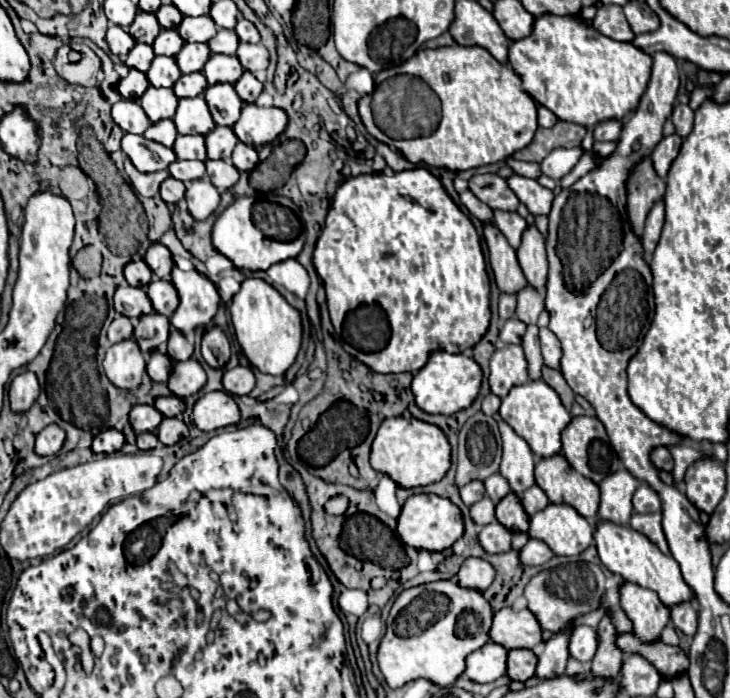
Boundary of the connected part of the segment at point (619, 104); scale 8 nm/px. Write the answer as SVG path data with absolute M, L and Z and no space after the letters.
M546 14L534 22L534 30L530 36L512 42L510 66L520 76L522 88L538 104L552 110L560 120L592 128L604 120L622 120L636 110L640 96L644 94L650 80L652 58L646 52L630 46L630 42L616 42L612 38L606 38L592 26L584 26L578 16Z

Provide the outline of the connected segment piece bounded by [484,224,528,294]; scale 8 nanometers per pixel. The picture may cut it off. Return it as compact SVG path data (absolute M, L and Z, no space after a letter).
M492 224L484 226L484 240L488 246L488 260L498 290L504 294L520 292L528 282L518 266L516 250L506 242L504 234Z

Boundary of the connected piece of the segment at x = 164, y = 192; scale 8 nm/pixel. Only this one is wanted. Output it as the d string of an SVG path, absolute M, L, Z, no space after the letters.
M166 178L162 184L160 184L160 196L164 202L178 202L184 198L184 184L176 178Z

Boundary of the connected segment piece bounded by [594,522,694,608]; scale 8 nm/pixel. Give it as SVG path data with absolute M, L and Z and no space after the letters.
M598 522L594 532L594 542L602 564L610 572L620 574L628 582L654 590L664 606L672 608L694 600L694 592L682 578L682 572L678 570L678 562L674 562L672 556L664 556L644 534L632 530L630 526L614 526L612 522Z

